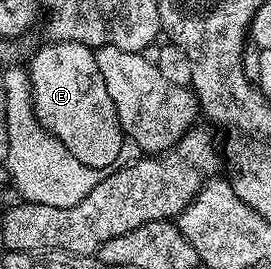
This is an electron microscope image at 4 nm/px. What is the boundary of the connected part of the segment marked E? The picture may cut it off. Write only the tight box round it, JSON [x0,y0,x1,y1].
[27,41,123,172]

